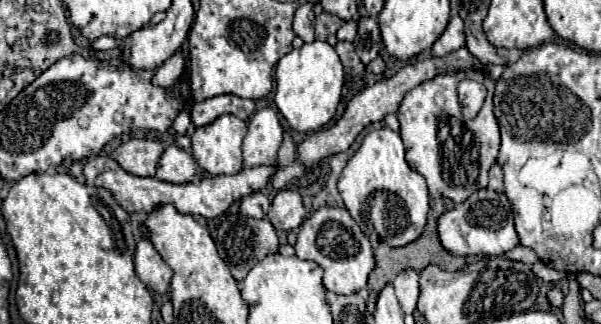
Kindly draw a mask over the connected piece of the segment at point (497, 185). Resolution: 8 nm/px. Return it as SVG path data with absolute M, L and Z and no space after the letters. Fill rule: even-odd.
M495 164L495 166L491 166L491 172L489 172L489 186L487 188L491 188L491 190L495 190L495 192L501 192L503 190L503 172L501 172L501 168Z

